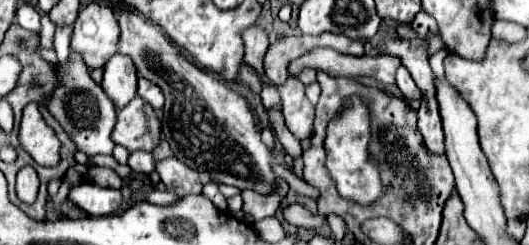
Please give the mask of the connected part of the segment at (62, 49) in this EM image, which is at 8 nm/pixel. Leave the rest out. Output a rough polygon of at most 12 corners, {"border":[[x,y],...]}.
{"border":[[71,26],[55,32],[53,46],[59,62],[69,56]]}

